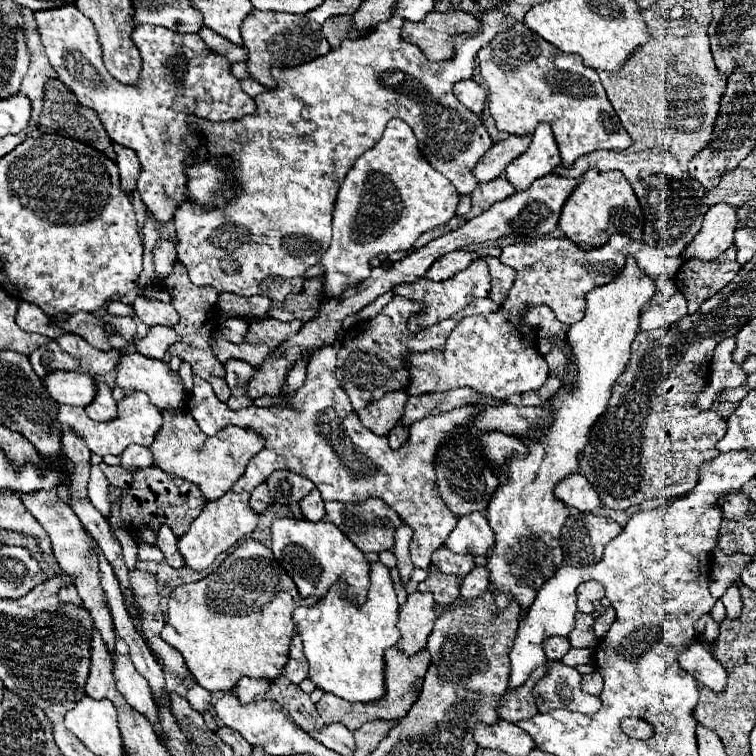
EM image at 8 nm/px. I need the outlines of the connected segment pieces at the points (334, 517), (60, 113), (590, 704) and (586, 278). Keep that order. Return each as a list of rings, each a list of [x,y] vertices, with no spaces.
[[[367,499],[363,503],[341,503],[327,501],[325,505],[327,519],[337,525],[363,553],[381,553],[389,551],[395,545],[395,529],[403,523],[401,517],[381,499]]]
[[[59,79],[47,83],[47,99],[45,99],[43,115],[39,119],[39,131],[41,133],[57,133],[57,135],[63,135],[63,137],[71,137],[75,141],[81,141],[81,143],[97,149],[97,151],[103,151],[111,161],[115,161],[113,143],[111,143],[107,131],[103,129],[103,123],[99,121],[97,113],[91,111],[89,107],[81,107],[75,101],[75,95]]]
[[[555,663],[555,669],[551,669],[533,689],[537,697],[543,697],[549,705],[549,709],[569,709],[569,711],[579,711],[585,715],[593,715],[601,707],[601,699],[595,695],[587,695],[581,691],[581,675],[577,669],[567,667],[563,663]]]
[[[611,235],[607,245],[587,251],[579,249],[567,237],[547,237],[533,243],[505,245],[499,261],[515,269],[515,281],[505,303],[497,313],[463,317],[451,331],[445,351],[413,355],[407,361],[411,371],[407,394],[417,396],[471,387],[479,395],[507,399],[515,393],[537,391],[547,379],[547,363],[535,347],[533,327],[523,325],[521,317],[531,307],[547,305],[561,323],[571,325],[581,321],[585,317],[585,295],[615,279],[623,269],[625,255],[637,257],[639,267],[653,277],[663,273],[663,261],[667,258],[662,247],[649,247],[627,235]]]

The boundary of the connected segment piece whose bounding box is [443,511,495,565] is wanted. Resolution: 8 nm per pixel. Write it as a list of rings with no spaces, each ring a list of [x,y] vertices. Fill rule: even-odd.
[[[475,511],[471,515],[459,517],[457,527],[451,531],[443,545],[453,553],[469,553],[479,565],[483,565],[487,561],[489,549],[495,545],[495,535],[485,515]]]

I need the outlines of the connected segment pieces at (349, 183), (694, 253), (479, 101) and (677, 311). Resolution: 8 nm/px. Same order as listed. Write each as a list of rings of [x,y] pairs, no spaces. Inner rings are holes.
[[[391,119],[387,123],[387,129],[383,137],[377,141],[377,145],[371,151],[365,151],[351,171],[347,173],[339,195],[337,205],[333,213],[333,239],[325,255],[321,257],[321,263],[325,267],[325,299],[333,299],[335,295],[341,295],[347,291],[347,287],[359,285],[369,275],[369,261],[381,253],[395,253],[409,249],[417,237],[433,227],[445,225],[453,215],[455,207],[459,203],[459,193],[451,185],[447,177],[443,177],[439,171],[435,171],[431,165],[425,163],[425,159],[419,155],[417,139],[403,123],[401,119]]]
[[[717,203],[709,207],[703,231],[695,235],[695,239],[685,247],[683,259],[717,259],[725,249],[733,245],[733,233],[737,229],[737,207],[729,203]]]
[[[469,79],[469,81],[459,81],[459,83],[455,83],[453,93],[457,95],[457,99],[459,99],[465,107],[469,107],[473,113],[481,115],[483,103],[485,103],[485,89],[483,89],[479,83],[475,83],[473,79]]]
[[[675,293],[665,303],[653,305],[653,307],[643,311],[643,315],[641,315],[641,329],[643,331],[667,329],[675,321],[683,319],[685,315],[687,315],[687,301],[685,301],[685,297],[681,293]]]

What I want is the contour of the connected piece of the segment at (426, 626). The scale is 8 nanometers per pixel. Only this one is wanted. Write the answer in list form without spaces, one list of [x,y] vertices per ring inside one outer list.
[[[415,591],[407,595],[407,601],[399,605],[397,627],[401,631],[401,649],[407,655],[415,655],[425,649],[427,637],[433,629],[433,621],[441,615],[441,607],[433,603],[431,593]]]

